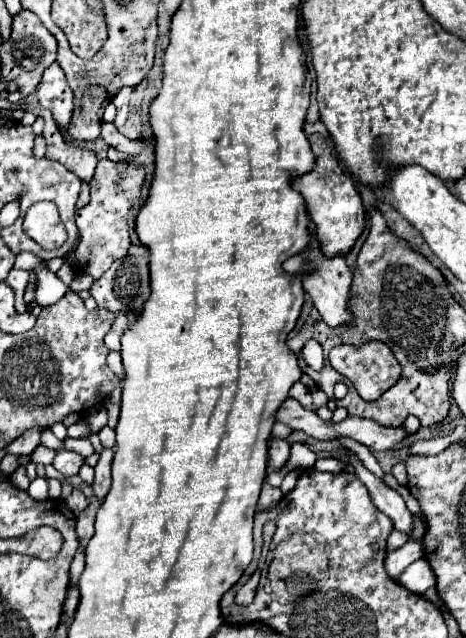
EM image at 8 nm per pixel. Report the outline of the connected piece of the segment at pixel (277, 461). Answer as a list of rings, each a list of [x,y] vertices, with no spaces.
[[[273,439],[269,447],[269,463],[275,469],[281,469],[289,459],[289,451],[291,451],[291,445],[285,439]]]

